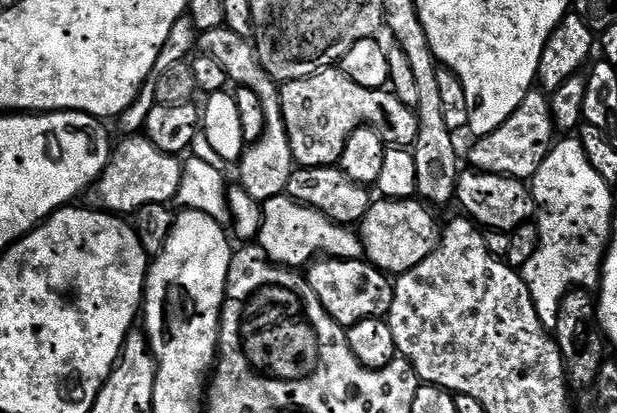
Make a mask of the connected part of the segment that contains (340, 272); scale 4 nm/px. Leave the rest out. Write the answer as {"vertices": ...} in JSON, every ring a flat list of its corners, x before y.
{"vertices":[[320,259,306,269,305,275,313,294,325,306,325,310,344,326,350,326,366,320,381,320,391,311,395,289,392,281,379,269,368,264,366,259,333,260]]}

